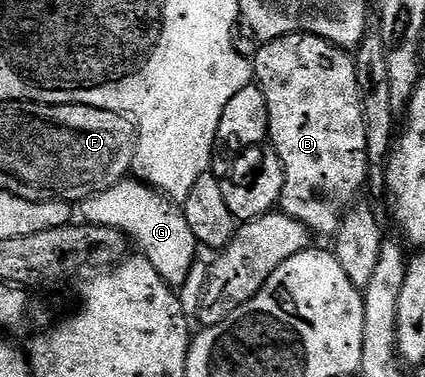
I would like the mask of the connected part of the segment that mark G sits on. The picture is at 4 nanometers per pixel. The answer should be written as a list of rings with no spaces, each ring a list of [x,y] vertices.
[[[123,178],[123,181],[114,184],[111,188],[86,198],[78,207],[83,215],[81,218],[87,224],[114,228],[121,231],[133,242],[135,240],[141,248],[139,250],[156,267],[167,284],[178,289],[180,285],[185,283],[192,271],[196,251],[200,249],[200,242],[195,237],[195,233],[193,233],[190,224],[185,218],[183,210],[171,198],[162,193],[161,190],[157,190],[141,180],[138,180],[138,182],[132,178]]]

